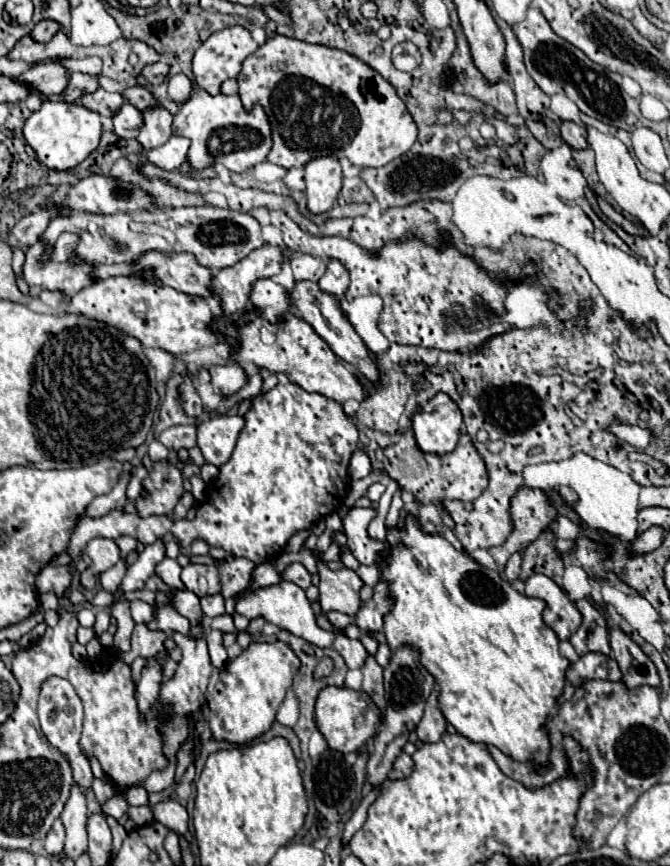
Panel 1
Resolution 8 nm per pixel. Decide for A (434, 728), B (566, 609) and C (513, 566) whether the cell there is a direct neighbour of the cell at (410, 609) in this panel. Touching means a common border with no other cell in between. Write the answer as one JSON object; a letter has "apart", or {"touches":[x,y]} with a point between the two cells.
{"A":{"touches":[440,704]},"B":{"touches":[543,613]},"C":{"touches":[507,579]}}

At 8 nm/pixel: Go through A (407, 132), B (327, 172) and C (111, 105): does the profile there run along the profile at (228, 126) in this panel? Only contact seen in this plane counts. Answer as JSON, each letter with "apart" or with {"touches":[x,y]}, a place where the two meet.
{"A":{"touches":[266,115]},"B":"apart","C":"apart"}

